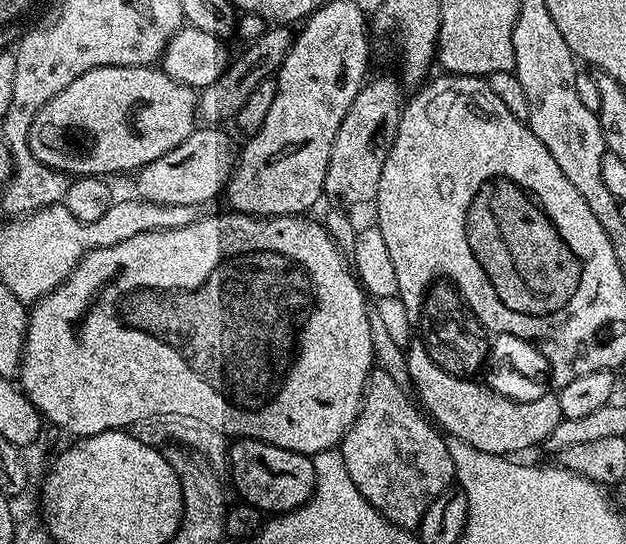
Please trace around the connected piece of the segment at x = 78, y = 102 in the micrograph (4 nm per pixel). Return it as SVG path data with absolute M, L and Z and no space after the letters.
M107 65L94 67L86 75L78 75L66 91L58 91L34 119L28 142L34 159L46 167L57 169L72 177L104 177L108 173L139 171L144 165L154 163L166 151L174 151L182 139L197 128L197 90L178 79L170 79L163 68L150 65Z

